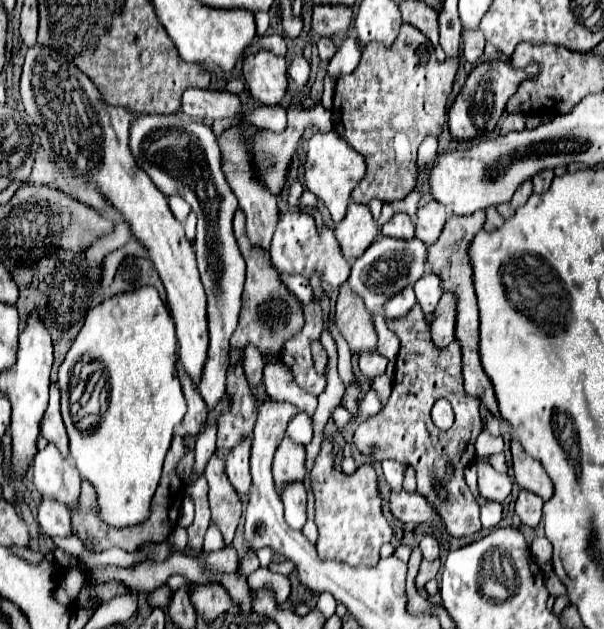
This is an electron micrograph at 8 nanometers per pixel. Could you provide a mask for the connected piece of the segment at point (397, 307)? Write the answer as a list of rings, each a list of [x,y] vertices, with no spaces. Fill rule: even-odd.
[[[405,287],[405,291],[399,291],[397,295],[393,295],[393,299],[389,299],[389,303],[385,303],[385,317],[389,319],[397,319],[403,317],[405,313],[411,311],[411,307],[415,305],[415,293],[413,287]]]

